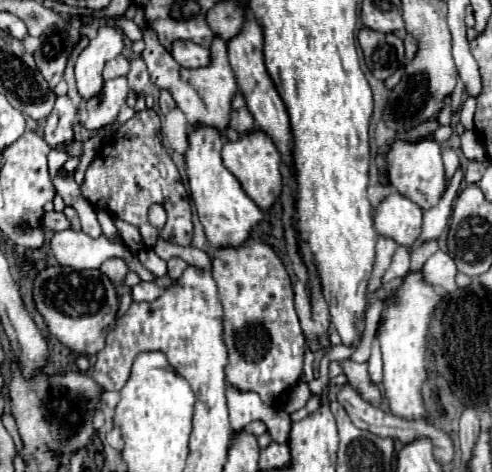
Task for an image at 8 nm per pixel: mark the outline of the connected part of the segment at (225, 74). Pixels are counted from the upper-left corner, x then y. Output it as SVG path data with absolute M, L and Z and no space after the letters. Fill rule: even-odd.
M151 29L143 31L145 51L141 53L143 61L147 63L151 81L159 89L167 89L173 99L177 101L177 107L185 113L191 127L213 127L219 133L229 127L229 111L231 111L231 99L237 93L237 81L233 75L233 69L227 59L227 43L219 37L213 39L211 45L211 65L201 69L185 69L179 67L179 63L171 57L171 53L159 43L157 35Z

